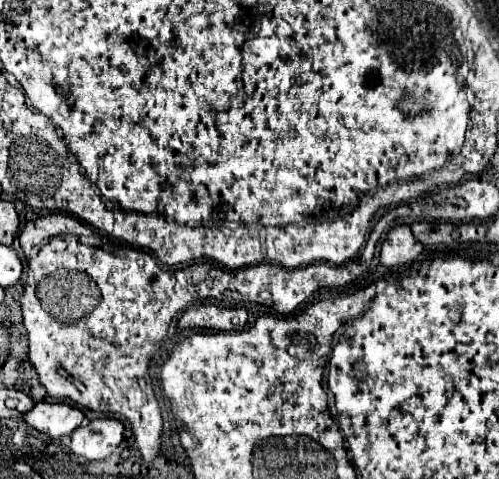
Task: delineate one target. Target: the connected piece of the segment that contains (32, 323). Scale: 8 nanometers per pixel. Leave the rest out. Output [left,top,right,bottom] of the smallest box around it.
[19,214,363,462]

